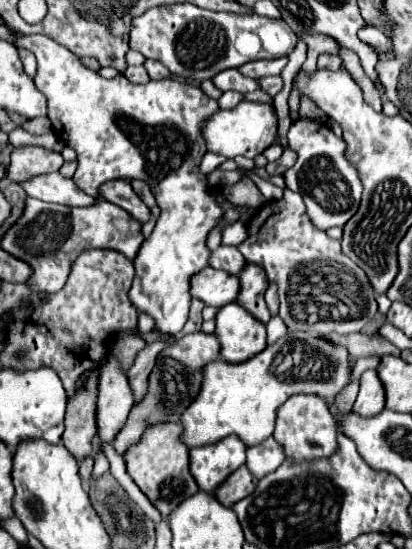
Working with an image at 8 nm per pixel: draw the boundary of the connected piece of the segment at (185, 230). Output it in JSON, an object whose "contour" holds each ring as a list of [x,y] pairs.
{"contour":[[[16,36],[16,46],[28,48],[38,60],[38,76],[34,76],[34,84],[48,100],[48,118],[54,130],[64,132],[66,144],[78,154],[78,170],[74,174],[76,186],[94,198],[98,198],[96,186],[114,178],[138,178],[148,182],[148,186],[152,188],[162,212],[150,238],[144,240],[138,256],[134,258],[136,274],[128,296],[130,302],[138,308],[138,312],[144,312],[154,318],[156,328],[162,334],[180,332],[188,320],[190,276],[208,266],[210,250],[206,248],[206,234],[224,214],[222,208],[216,204],[214,196],[210,196],[208,192],[206,176],[198,170],[202,156],[206,154],[206,144],[200,136],[200,124],[218,110],[218,102],[208,98],[200,86],[178,82],[174,78],[150,80],[146,84],[132,84],[124,76],[106,80],[100,78],[96,72],[84,68],[70,50],[56,44],[48,36]]]}

